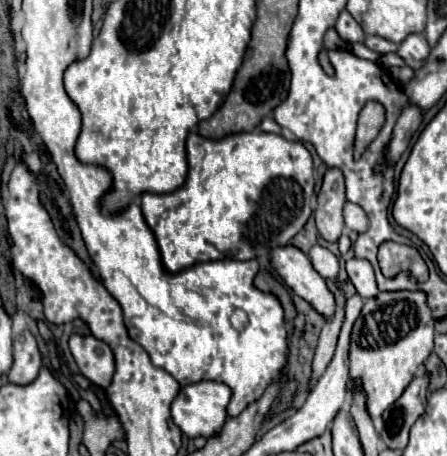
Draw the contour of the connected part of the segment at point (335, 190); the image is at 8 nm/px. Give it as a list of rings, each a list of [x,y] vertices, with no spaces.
[[[329,168],[323,186],[317,194],[317,208],[315,208],[315,224],[319,234],[327,242],[337,242],[343,232],[343,204],[345,204],[345,184],[343,174],[337,168]]]

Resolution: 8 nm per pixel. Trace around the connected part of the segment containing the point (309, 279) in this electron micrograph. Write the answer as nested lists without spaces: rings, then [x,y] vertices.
[[[283,246],[269,254],[271,266],[283,282],[301,298],[305,298],[319,314],[331,318],[335,312],[335,298],[325,286],[325,280],[313,270],[307,254],[295,246]]]

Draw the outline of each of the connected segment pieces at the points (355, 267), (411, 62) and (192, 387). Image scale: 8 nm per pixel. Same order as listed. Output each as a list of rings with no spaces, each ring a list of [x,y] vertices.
[[[359,258],[347,260],[347,274],[353,286],[357,288],[357,294],[361,294],[363,300],[377,296],[377,284],[375,284],[373,268],[369,262],[359,260]]]
[[[415,32],[415,34],[409,34],[399,44],[397,54],[407,62],[407,66],[417,70],[423,64],[423,60],[429,56],[429,44],[425,42],[425,36],[421,32]]]
[[[197,382],[197,384],[189,384],[189,386],[181,388],[179,396],[171,404],[173,422],[189,438],[197,438],[197,436],[211,438],[211,436],[217,436],[221,432],[221,426],[227,420],[229,398],[231,398],[231,390],[229,390],[229,386],[225,386],[221,382]]]

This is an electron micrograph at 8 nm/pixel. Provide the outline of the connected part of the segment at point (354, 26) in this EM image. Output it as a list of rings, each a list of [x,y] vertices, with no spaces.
[[[343,10],[343,12],[339,14],[337,24],[335,24],[335,30],[339,32],[341,40],[345,40],[345,42],[349,42],[349,44],[353,44],[353,42],[363,42],[363,40],[365,40],[363,28],[353,20],[353,16],[351,16],[347,10]]]

